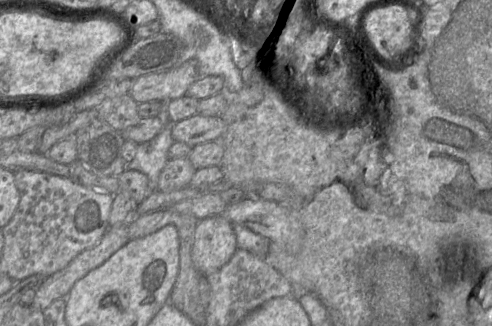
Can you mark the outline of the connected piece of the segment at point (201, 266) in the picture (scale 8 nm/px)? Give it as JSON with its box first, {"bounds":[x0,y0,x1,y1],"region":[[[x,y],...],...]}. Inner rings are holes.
{"bounds":[191,215,237,276],"region":[[[222,215],[199,220],[191,258],[195,268],[207,276],[224,266],[237,250],[234,225]]]}

